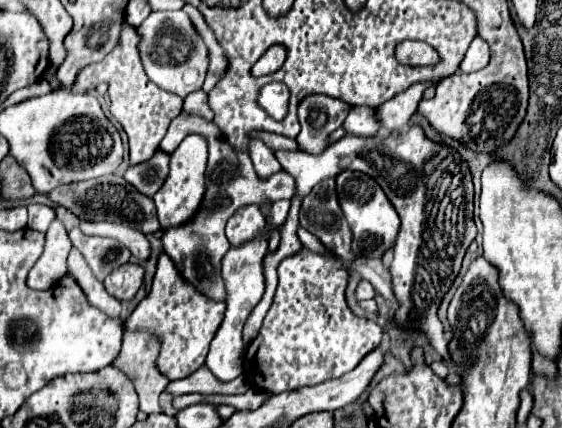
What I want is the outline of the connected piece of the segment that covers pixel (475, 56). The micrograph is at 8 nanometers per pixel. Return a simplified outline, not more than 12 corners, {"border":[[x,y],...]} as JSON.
{"border":[[475,37],[463,59],[463,73],[489,63],[489,45]]}

